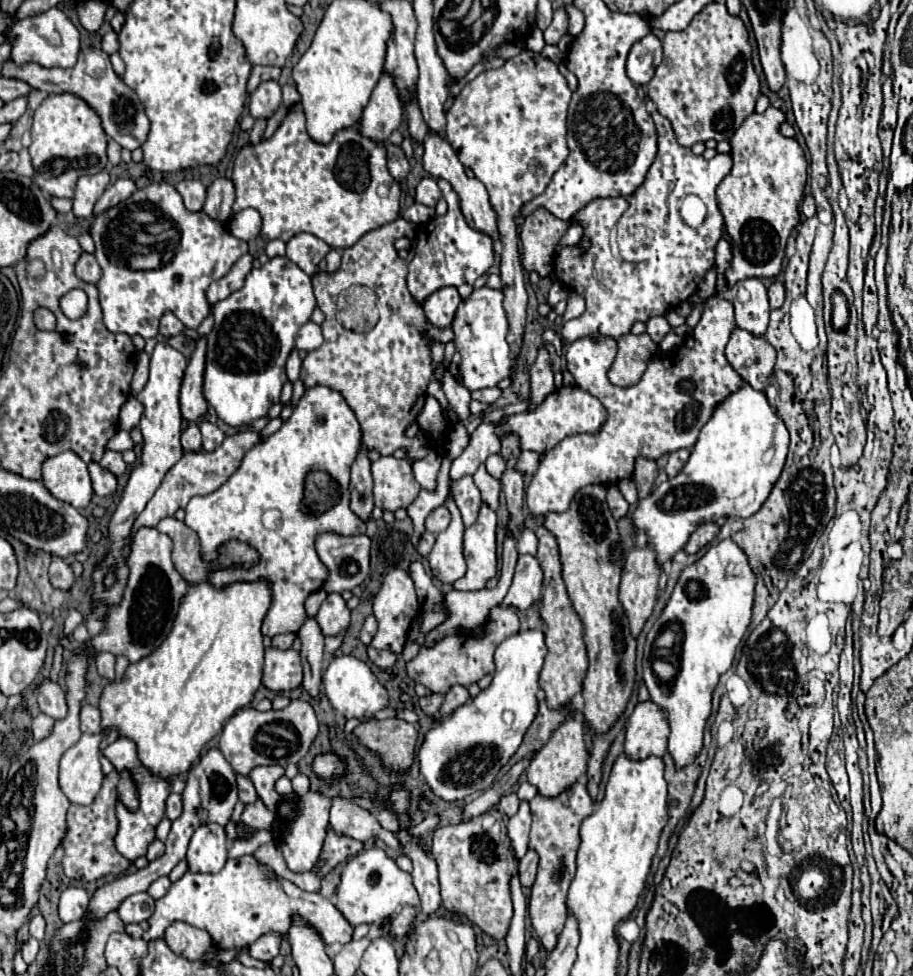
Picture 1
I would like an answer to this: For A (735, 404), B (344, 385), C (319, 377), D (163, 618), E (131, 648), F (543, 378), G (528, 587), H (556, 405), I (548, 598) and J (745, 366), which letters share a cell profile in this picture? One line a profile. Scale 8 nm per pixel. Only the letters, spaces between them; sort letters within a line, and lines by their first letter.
A
B C
D E
F
G
H
I
J

